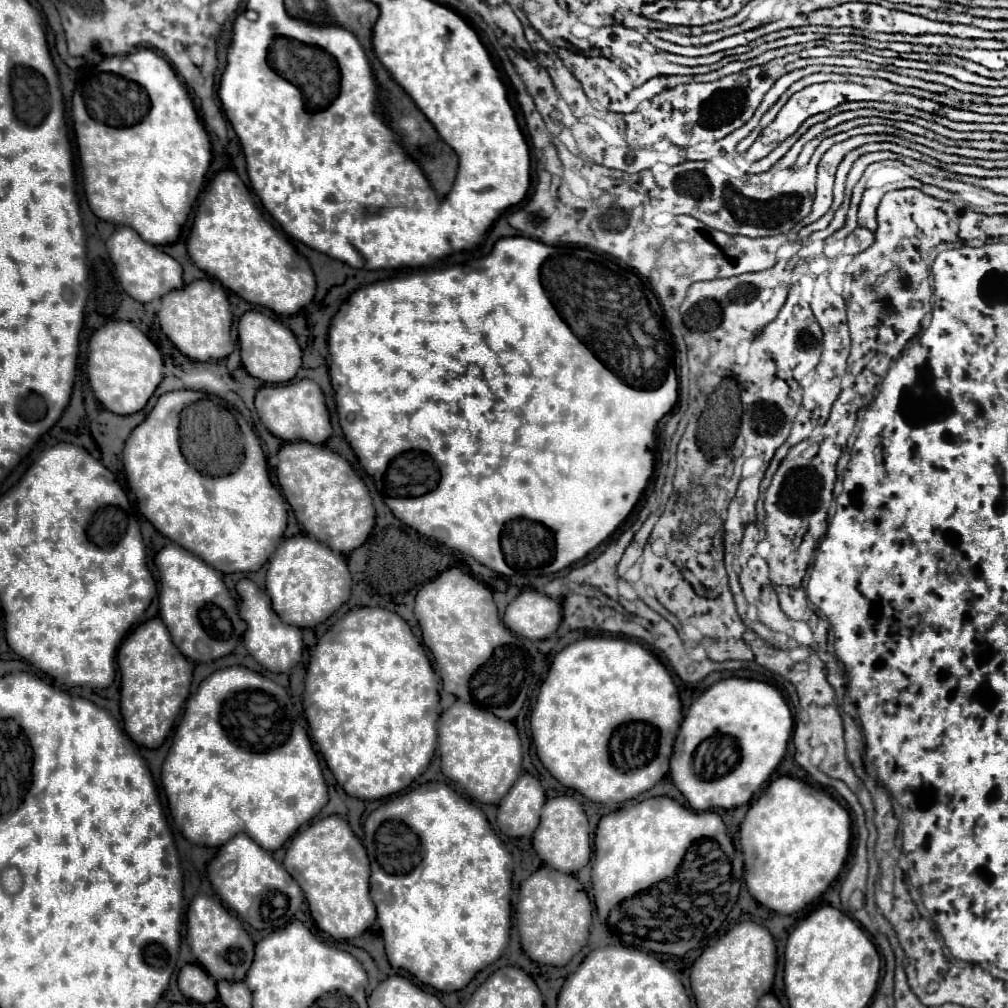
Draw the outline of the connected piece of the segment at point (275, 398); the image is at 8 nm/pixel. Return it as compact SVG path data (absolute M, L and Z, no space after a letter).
M303 379L291 385L265 385L255 395L255 409L267 431L283 441L307 441L321 445L331 437L331 421L325 405L325 397L319 385L311 379Z

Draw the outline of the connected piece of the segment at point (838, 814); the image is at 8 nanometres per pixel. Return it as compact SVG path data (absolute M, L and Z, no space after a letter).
M777 777L765 793L755 799L739 827L739 841L743 849L745 865L745 883L749 893L767 909L793 915L801 911L807 903L821 897L827 887L837 879L845 857L849 853L851 823L849 813L841 807L839 801L829 797L823 791L813 789L811 785L793 777Z

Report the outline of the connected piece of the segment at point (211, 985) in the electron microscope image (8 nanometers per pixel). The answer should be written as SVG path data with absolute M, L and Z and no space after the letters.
M187 963L181 967L177 985L187 999L197 1003L209 1003L217 997L215 979L211 979L211 975L207 975L207 971L203 971L203 967L197 963Z

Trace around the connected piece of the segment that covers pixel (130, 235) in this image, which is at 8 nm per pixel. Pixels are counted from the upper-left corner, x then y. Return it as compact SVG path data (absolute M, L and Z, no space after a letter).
M131 227L117 229L107 239L107 251L109 251L109 257L115 265L115 273L119 277L121 287L135 301L147 303L147 301L163 297L167 291L183 287L183 269L181 269L181 265L173 257L169 257L167 253L159 251L155 245L145 243L143 239L139 239L137 231L133 231Z

